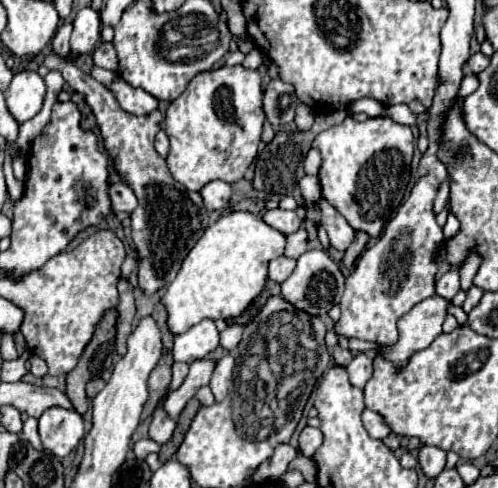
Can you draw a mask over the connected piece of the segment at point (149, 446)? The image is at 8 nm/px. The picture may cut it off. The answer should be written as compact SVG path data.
M141 439L133 445L133 451L135 451L137 459L145 459L149 453L159 453L159 445L151 439Z

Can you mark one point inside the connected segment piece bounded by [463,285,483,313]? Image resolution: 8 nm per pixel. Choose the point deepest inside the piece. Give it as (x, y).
(474, 294)

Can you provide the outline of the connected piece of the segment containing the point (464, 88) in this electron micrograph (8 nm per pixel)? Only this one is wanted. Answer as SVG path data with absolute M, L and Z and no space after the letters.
M467 66L464 67L463 72L465 75L459 89L459 97L461 98L465 98L475 92L479 86L476 74L471 73L471 71L467 71Z

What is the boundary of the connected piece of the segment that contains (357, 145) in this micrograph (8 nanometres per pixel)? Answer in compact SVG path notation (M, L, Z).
M347 117L343 123L319 133L313 145L323 157L319 169L323 197L335 205L355 231L379 237L383 225L395 217L409 185L415 149L411 129L389 117L371 117L363 123Z

